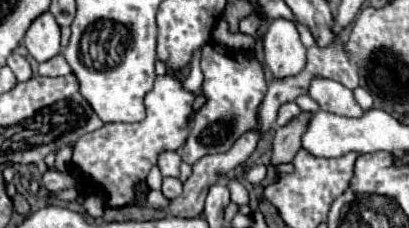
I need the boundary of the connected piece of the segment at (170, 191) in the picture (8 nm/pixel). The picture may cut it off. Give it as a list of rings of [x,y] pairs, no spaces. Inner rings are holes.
[[[165,177],[163,179],[163,195],[167,199],[175,199],[181,195],[181,181],[173,179],[173,177]]]

